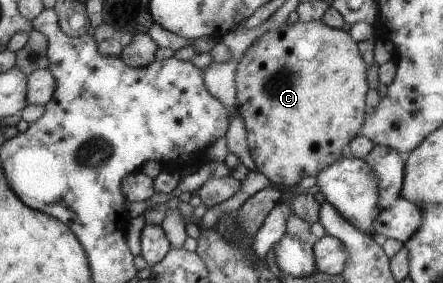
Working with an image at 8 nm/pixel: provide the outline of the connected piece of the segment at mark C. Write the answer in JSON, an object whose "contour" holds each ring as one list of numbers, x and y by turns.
{"contour":[[298,19,294,22,283,23,272,30,263,32,249,47,244,49,239,61,236,62,235,70,236,83,236,114,244,121,246,131,246,141,250,157,254,162,256,171,262,173,271,184,286,185,293,187,302,177,316,175,330,163,345,155,349,143,361,131,365,117,365,93,367,93,367,83,365,83,365,63,359,55,357,45,351,41,351,36,341,30,325,25,320,20,302,22]]}

